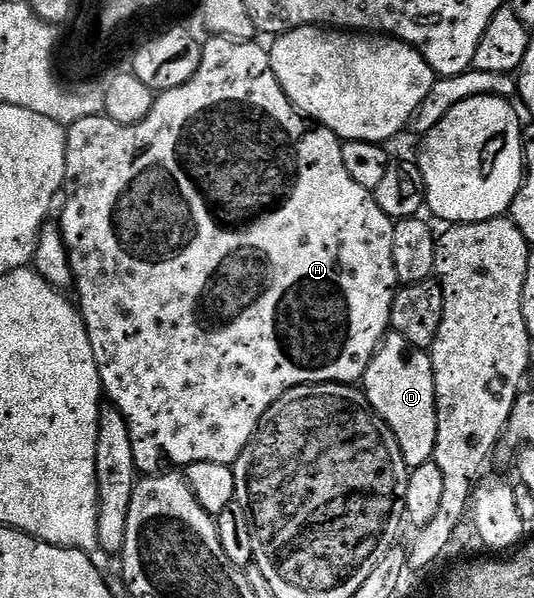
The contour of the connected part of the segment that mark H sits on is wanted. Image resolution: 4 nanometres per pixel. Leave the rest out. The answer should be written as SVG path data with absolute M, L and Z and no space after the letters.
M210 37L210 38L209 38L209 39L208 39L208 41L209 41L209 43L208 43L208 42L207 42L207 41L206 41L206 42L205 42L205 43L204 43L204 45L202 45L202 48L201 48L201 54L202 54L202 60L201 60L201 63L200 63L200 64L199 64L199 68L198 68L198 71L197 71L197 72L195 72L195 74L194 74L194 75L193 75L193 76L191 76L191 78L190 78L190 79L189 79L189 80L187 80L187 82L186 82L186 83L183 83L183 84L181 84L181 85L180 85L180 86L178 86L178 87L175 87L175 88L171 88L171 89L170 89L170 90L163 90L163 91L160 91L160 93L158 93L158 94L157 94L157 95L156 95L156 97L154 97L154 100L153 100L153 107L152 107L152 108L151 108L151 110L150 110L150 111L149 111L149 112L147 112L147 116L146 116L146 117L145 117L145 118L144 118L144 120L142 120L142 121L141 121L141 122L140 122L140 123L139 123L139 124L131 124L131 125L130 125L130 126L124 126L124 125L123 125L123 124L115 124L115 120L111 120L111 119L110 119L110 118L107 118L107 117L104 117L104 116L94 116L94 117L91 117L91 118L84 118L84 119L83 119L83 120L79 120L79 121L78 121L78 122L75 122L75 123L72 123L72 125L70 125L70 126L69 126L69 127L68 127L68 130L67 130L67 172L66 172L66 173L65 173L65 184L64 184L64 187L63 187L63 198L64 198L64 194L65 194L65 203L63 203L63 204L62 204L62 206L61 206L61 219L59 219L59 225L60 225L60 227L61 227L61 235L62 235L62 236L63 236L63 240L64 240L64 241L65 241L65 247L66 247L66 248L67 248L67 252L68 252L68 253L69 253L69 263L70 263L70 264L71 264L71 272L72 272L72 273L73 273L73 286L74 286L74 287L75 287L75 291L76 291L76 290L77 290L77 298L76 298L76 297L75 297L75 302L76 302L76 305L77 305L77 306L78 306L78 307L79 307L79 309L80 309L80 311L81 311L81 319L82 319L82 320L83 320L83 321L85 321L85 327L86 327L86 328L87 328L87 336L88 336L88 337L89 337L89 339L90 339L90 340L91 340L91 352L95 352L95 364L96 364L96 365L97 365L97 367L98 367L98 368L99 368L99 376L100 376L100 377L101 377L101 388L102 388L102 391L103 391L103 394L104 394L104 397L105 397L105 398L106 398L106 399L108 399L108 401L109 401L109 402L110 402L110 403L112 403L112 405L114 405L114 406L116 406L116 407L117 407L117 411L118 411L118 412L119 412L119 413L120 413L120 414L121 414L121 415L122 415L122 416L123 416L123 420L125 420L125 421L126 421L126 422L127 422L127 432L131 432L131 452L135 452L135 464L136 464L136 465L137 465L137 469L138 469L138 471L140 471L140 473L141 473L141 474L142 474L142 475L145 475L145 476L152 476L152 475L154 475L154 474L156 474L156 473L158 473L158 472L161 472L161 471L164 471L164 470L165 470L165 469L166 469L166 467L168 467L168 466L165 466L165 465L167 465L167 464L168 464L168 462L170 462L170 464L171 464L171 465L173 465L173 466L170 466L170 467L173 467L173 468L187 468L187 467L188 467L188 466L190 466L190 465L191 465L191 464L199 464L199 463L200 463L200 462L206 462L206 463L207 463L207 464L223 464L223 465L224 465L224 466L232 466L232 465L233 465L233 463L234 463L234 462L236 462L236 461L237 461L237 458L238 458L238 457L239 457L239 456L240 456L240 454L241 454L241 453L242 453L242 452L243 452L243 448L247 448L247 444L248 444L248 443L249 443L249 441L251 441L251 439L253 439L253 433L254 433L254 432L256 432L256 430L257 430L257 427L258 427L258 426L260 426L260 425L261 425L261 421L262 421L262 420L263 420L263 416L264 416L264 415L265 415L265 414L266 414L266 413L267 413L267 412L268 412L268 411L269 411L269 410L270 410L270 409L271 409L271 407L273 407L273 406L274 406L274 404L276 404L276 403L277 403L277 402L278 402L278 401L279 401L279 399L281 399L281 398L284 398L284 396L285 396L285 393L286 393L286 392L288 392L288 391L289 391L289 390L293 390L293 389L294 389L294 388L295 388L295 387L297 387L297 386L312 386L312 385L314 385L314 384L357 384L357 383L360 383L360 382L361 382L361 381L362 381L362 379L364 379L364 377L365 377L365 369L366 369L366 368L368 368L368 367L369 367L369 362L370 362L370 361L371 361L371 360L372 360L372 358L373 358L373 354L374 354L374 352L376 352L376 351L377 351L377 347L378 347L378 346L380 346L380 345L381 345L381 343L382 343L382 342L384 342L384 341L385 341L385 336L386 336L386 334L388 334L388 333L390 333L390 330L391 330L391 327L390 327L390 325L389 325L389 321L390 321L390 320L391 320L391 300L392 300L392 299L393 299L393 296L394 296L394 293L395 293L395 291L396 291L396 290L397 290L397 289L398 289L398 286L399 286L399 283L398 283L398 280L397 280L397 277L396 277L396 276L395 276L395 260L394 260L394 259L393 259L393 257L392 257L392 256L391 256L391 240L392 240L392 239L393 239L393 227L394 227L394 225L395 225L395 222L394 222L394 219L392 219L392 218L388 218L388 217L387 217L387 215L386 215L386 214L385 214L385 213L384 213L384 212L383 212L383 208L379 208L379 204L378 204L378 203L377 203L377 199L376 199L376 197L375 197L375 194L374 194L374 191L372 191L372 190L368 190L368 189L367 189L367 188L363 188L363 184L355 184L355 180L351 180L351 175L349 175L349 174L348 174L348 173L347 173L347 168L346 168L346 166L344 166L344 164L343 164L343 148L342 148L342 147L341 147L341 144L342 144L342 139L340 139L340 138L338 138L338 136L337 136L337 134L336 134L336 133L335 133L335 132L331 132L331 131L330 131L330 130L329 130L329 129L327 129L327 128L326 128L326 126L320 126L320 125L319 125L319 123L317 123L317 122L314 122L314 121L313 121L313 119L312 119L312 118L307 118L307 117L305 117L305 115L304 115L304 114L302 114L302 113L301 113L301 111L300 111L300 110L298 110L298 109L297 109L297 107L296 107L296 106L294 106L294 104L293 104L293 102L292 102L292 100L290 100L290 98L289 98L289 97L288 97L288 96L286 96L286 94L285 94L285 93L284 93L284 92L283 92L283 88L282 88L282 87L281 87L281 85L280 85L280 84L279 84L279 80L278 80L278 79L277 79L277 77L276 77L276 76L275 76L275 72L274 72L274 71L273 71L273 69L272 69L272 68L271 68L271 64L270 64L270 63L269 63L269 52L268 52L268 49L266 49L266 47L265 47L265 46L264 46L264 45L263 45L263 46L262 46L262 47L261 47L261 46L260 46L260 44L259 44L259 43L260 43L260 41L257 41L257 40L254 40L254 41L252 41L252 42L236 42L236 41L235 41L235 40L231 40L231 39L230 39L230 38L214 38L214 37Z

